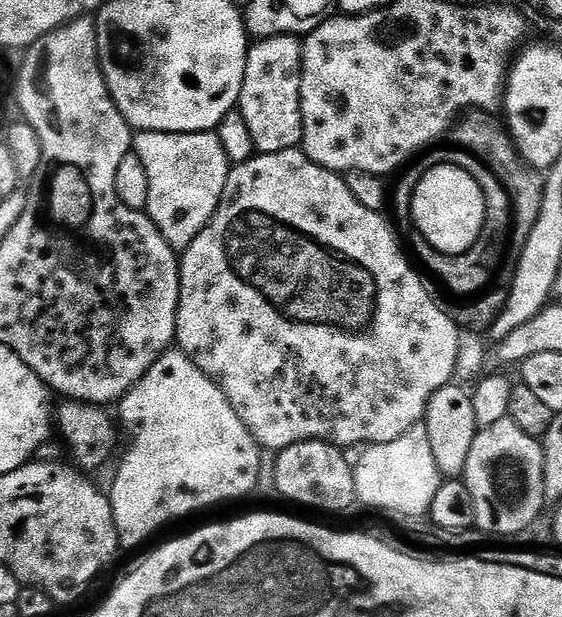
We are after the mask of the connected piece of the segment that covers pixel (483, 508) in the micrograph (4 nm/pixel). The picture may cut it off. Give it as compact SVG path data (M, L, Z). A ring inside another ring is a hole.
M506 419L502 422L494 422L494 426L486 426L477 431L474 438L474 446L470 446L470 458L466 458L466 466L462 473L465 486L470 490L470 498L474 500L475 527L481 528L484 532L489 532L492 536L516 536L519 532L524 532L540 516L540 511L546 507L544 498L544 446L537 437L526 434L526 430L518 427L513 420Z

